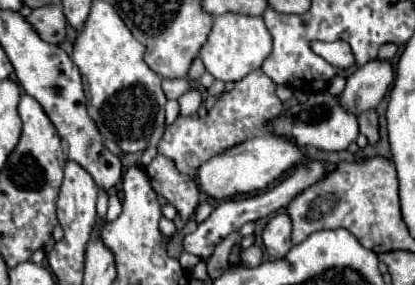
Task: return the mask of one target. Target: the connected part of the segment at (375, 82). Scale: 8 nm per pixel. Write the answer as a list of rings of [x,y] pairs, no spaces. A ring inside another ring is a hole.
[[[374,58],[356,68],[352,76],[348,76],[346,88],[340,96],[340,102],[348,106],[354,114],[376,108],[376,104],[384,98],[388,86],[394,80],[394,68],[390,60]]]

